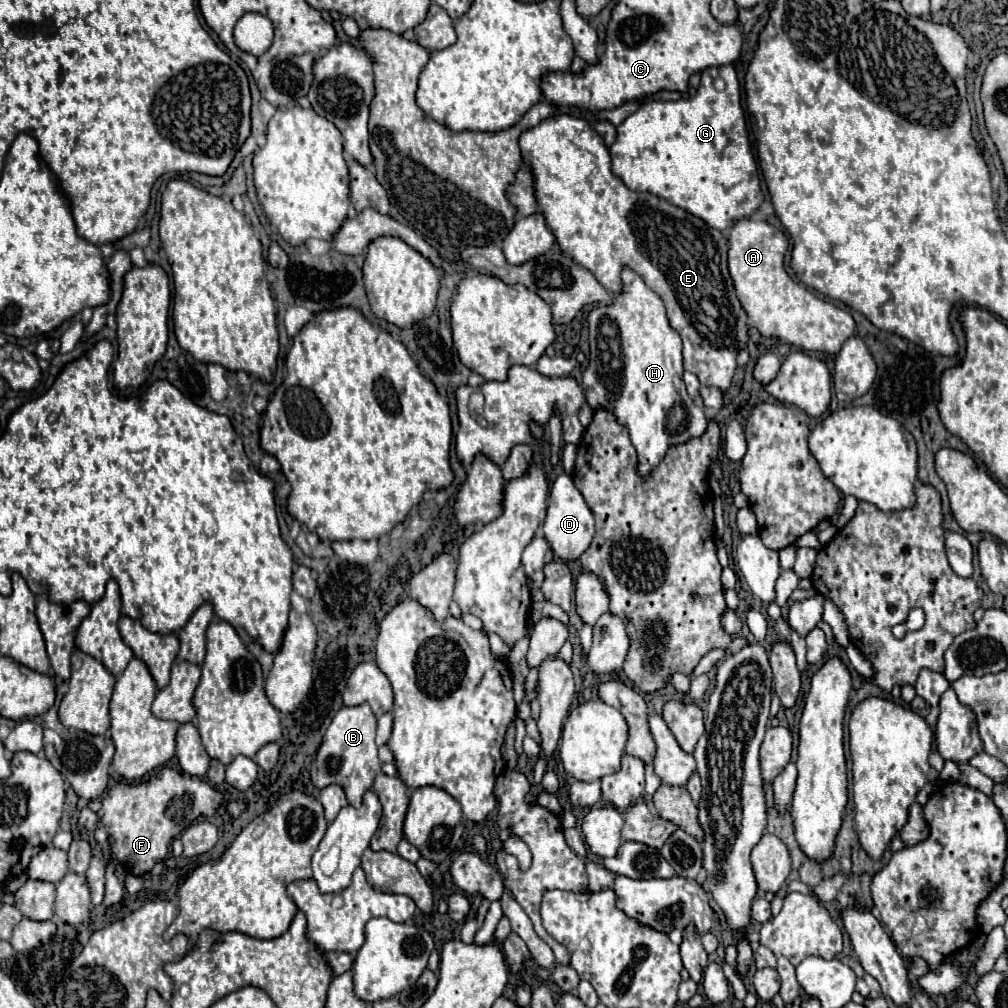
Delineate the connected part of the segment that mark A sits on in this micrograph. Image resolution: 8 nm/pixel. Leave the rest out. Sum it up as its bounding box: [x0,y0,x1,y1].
[728,219,856,353]

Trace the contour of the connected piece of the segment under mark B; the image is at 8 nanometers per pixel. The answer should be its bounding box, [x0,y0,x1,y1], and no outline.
[310,703,380,807]

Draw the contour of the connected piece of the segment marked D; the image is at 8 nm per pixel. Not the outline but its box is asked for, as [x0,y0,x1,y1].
[544,473,594,561]

